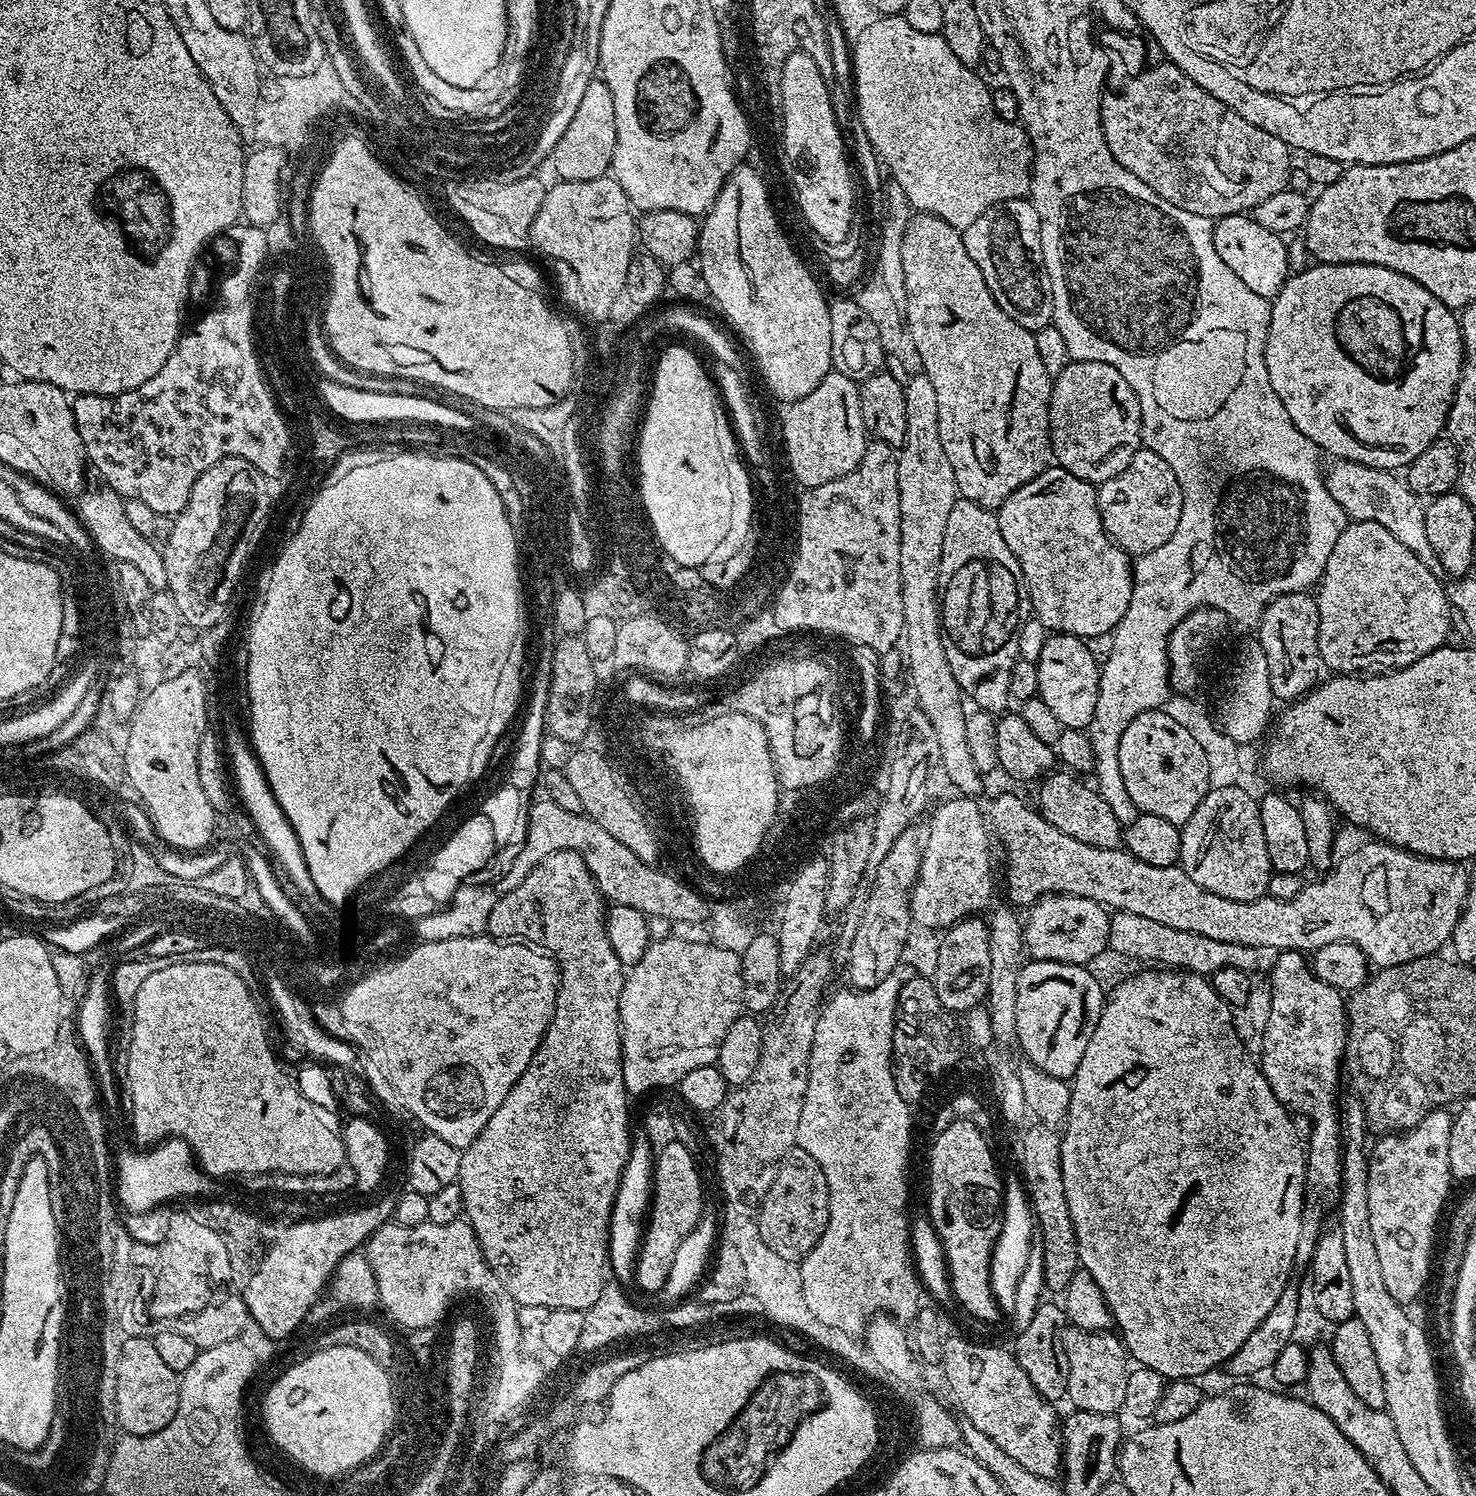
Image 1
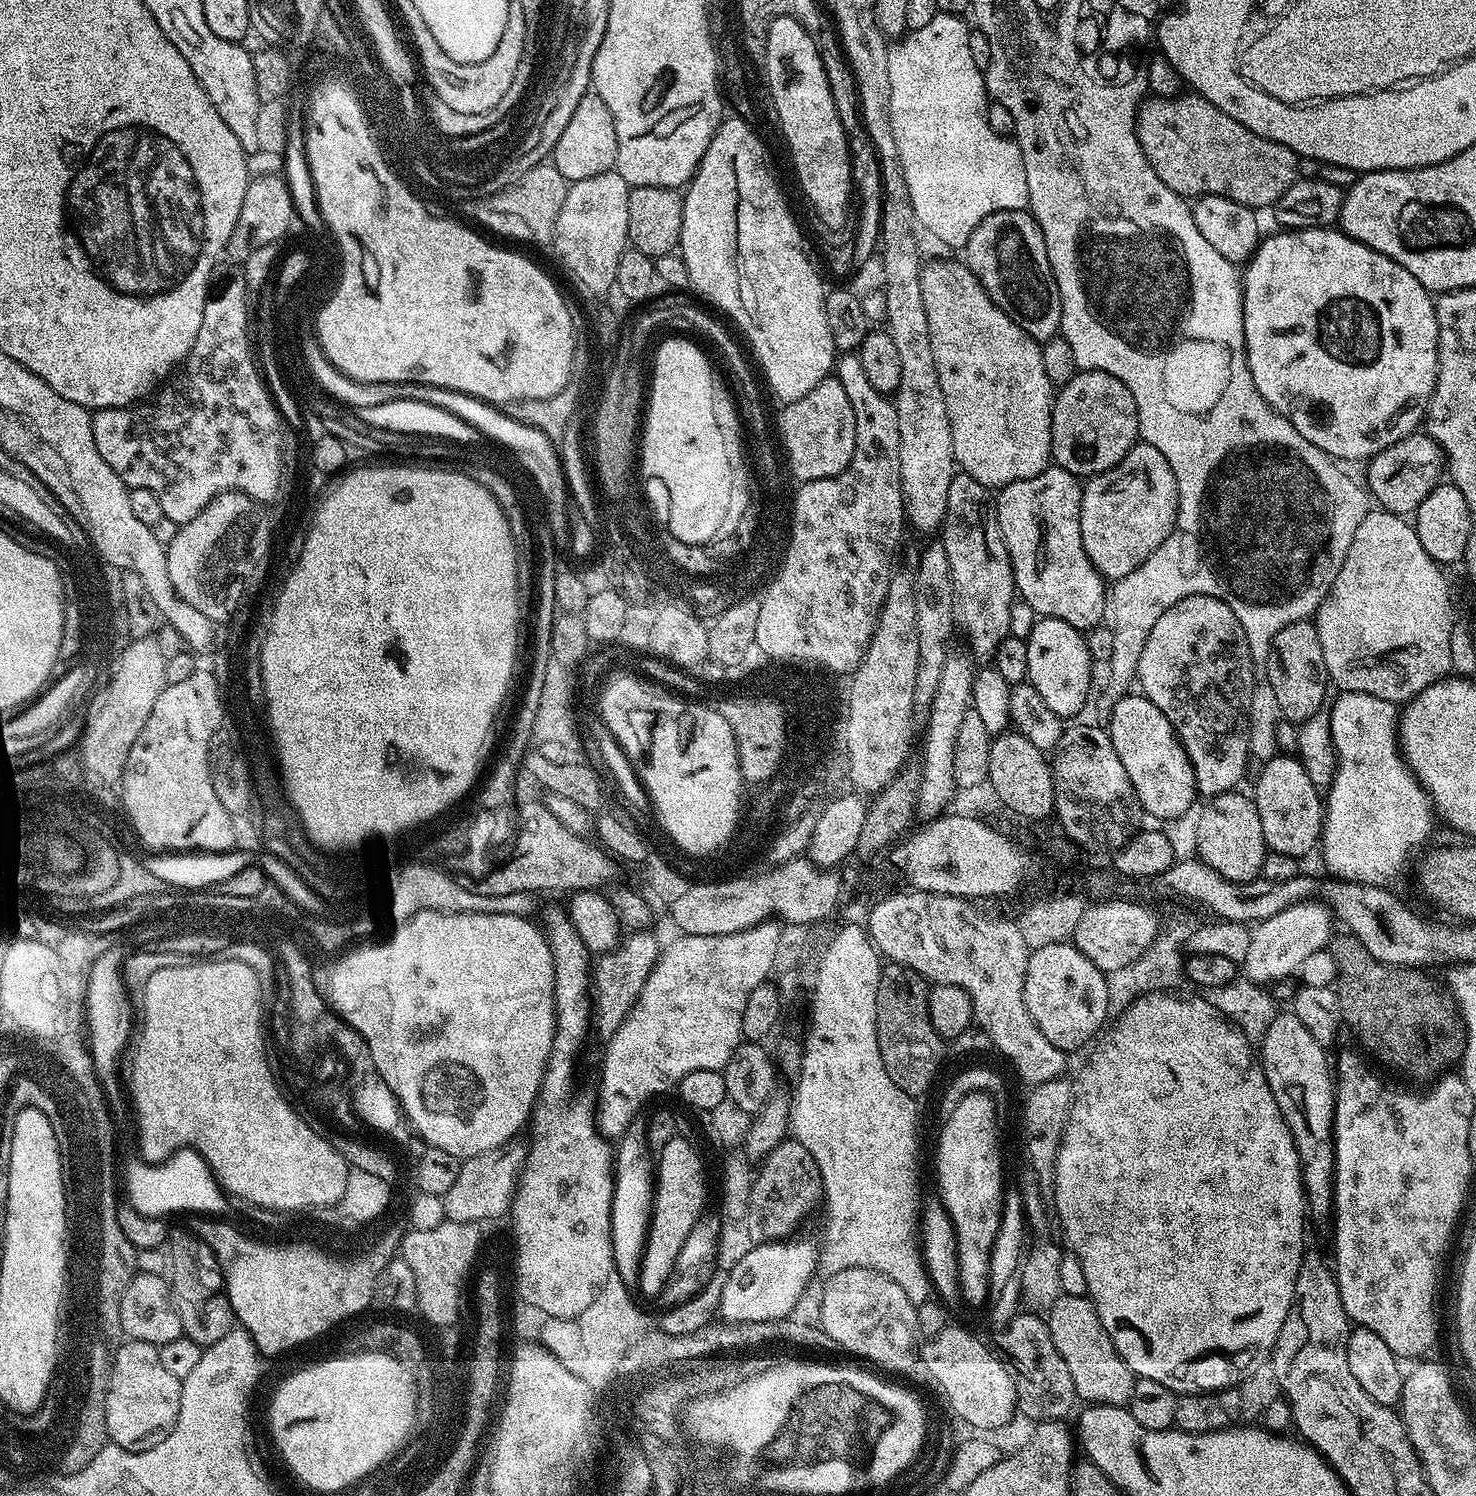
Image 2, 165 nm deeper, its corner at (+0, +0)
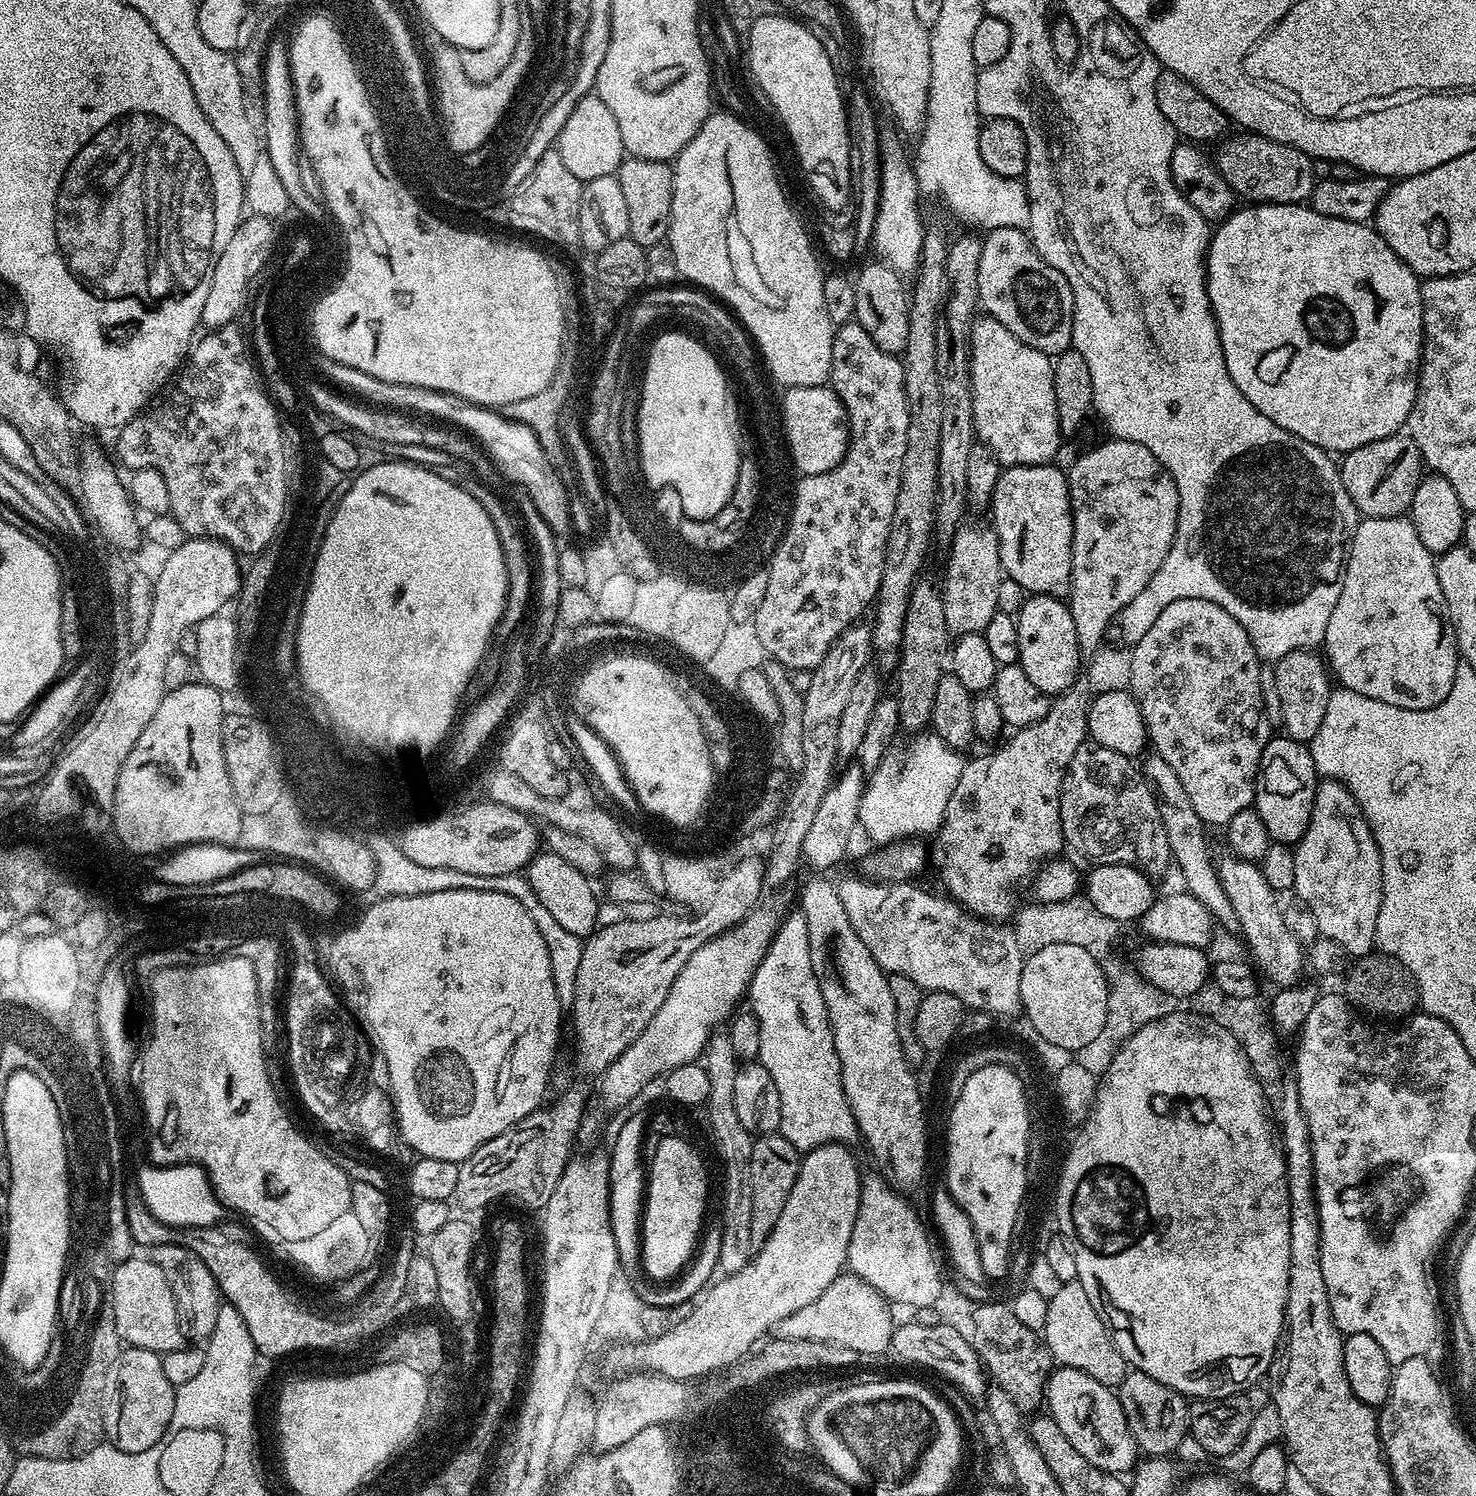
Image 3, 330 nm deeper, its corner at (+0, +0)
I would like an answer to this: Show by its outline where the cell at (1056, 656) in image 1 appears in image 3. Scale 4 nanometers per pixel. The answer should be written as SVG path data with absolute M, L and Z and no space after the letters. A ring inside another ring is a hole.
M1032 594L1025 599L1015 618L1018 626L1018 662L1034 681L1034 686L1038 686L1038 690L1050 698L1071 688L1082 672L1082 653L1078 646L1078 634L1074 630L1074 618L1067 603L1058 596Z

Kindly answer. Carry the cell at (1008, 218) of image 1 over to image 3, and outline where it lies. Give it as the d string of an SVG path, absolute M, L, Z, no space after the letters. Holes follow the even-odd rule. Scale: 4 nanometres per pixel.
M994 228L987 235L983 237L982 254L978 258L978 294L983 311L1002 322L1002 326L1006 326L1006 330L1010 330L1010 334L1014 334L1024 344L1034 346L1050 358L1071 348L1074 298L1070 282L1066 282L1062 273L1054 270L1054 266L1047 264L1038 254L1027 231L1019 228Z

